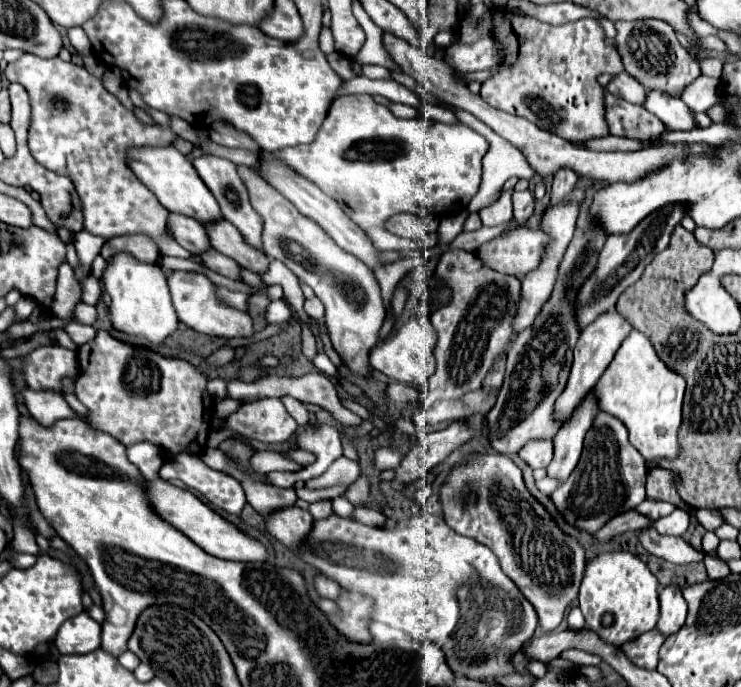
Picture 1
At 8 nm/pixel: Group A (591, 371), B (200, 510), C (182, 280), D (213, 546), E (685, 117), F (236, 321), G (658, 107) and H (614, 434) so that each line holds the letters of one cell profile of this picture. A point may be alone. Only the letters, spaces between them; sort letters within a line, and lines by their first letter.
A
B D
C F
E G
H

